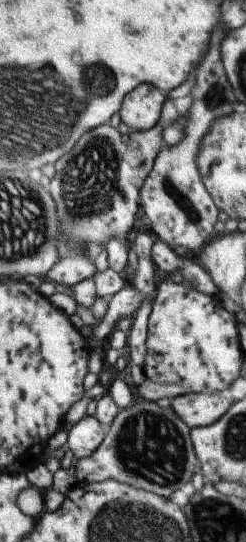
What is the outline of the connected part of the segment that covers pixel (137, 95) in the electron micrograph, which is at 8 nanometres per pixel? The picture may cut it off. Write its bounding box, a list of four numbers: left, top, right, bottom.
[121,83,167,130]

